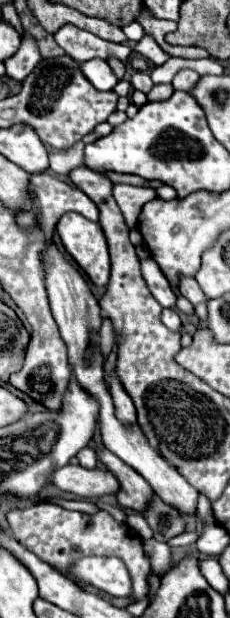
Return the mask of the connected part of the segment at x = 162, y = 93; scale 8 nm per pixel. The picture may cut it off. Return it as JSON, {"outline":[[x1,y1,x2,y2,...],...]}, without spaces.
{"outline":[[154,85,152,91,148,93,148,101,160,101,160,99,168,99,174,93,172,85]]}

